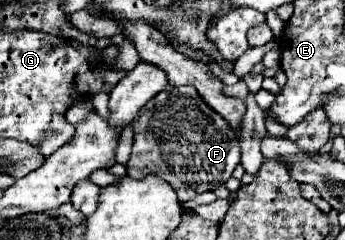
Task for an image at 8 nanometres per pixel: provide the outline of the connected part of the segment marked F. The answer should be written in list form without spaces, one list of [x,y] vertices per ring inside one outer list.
[[[170,86],[162,90],[138,112],[130,126],[134,128],[134,144],[130,160],[126,162],[128,176],[144,178],[154,174],[164,178],[176,190],[180,202],[222,186],[240,164],[236,132],[192,86]]]

